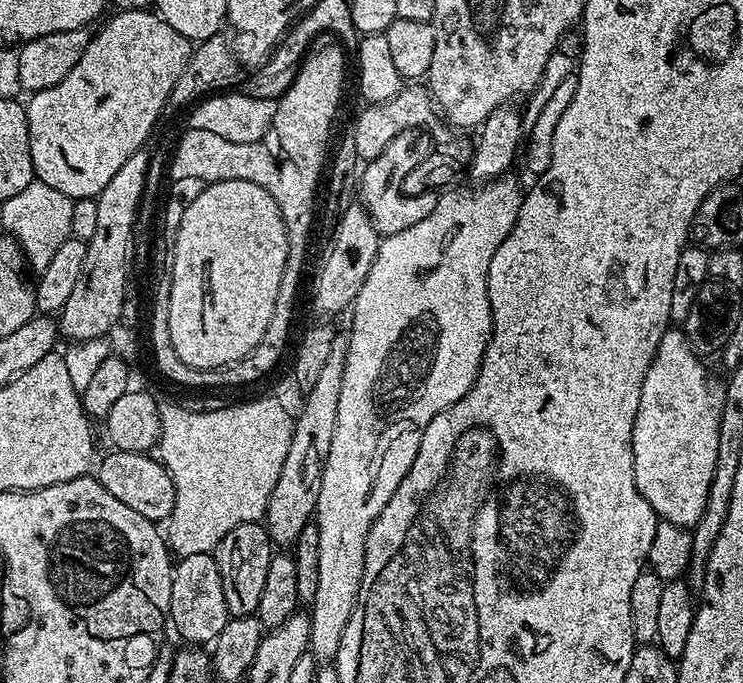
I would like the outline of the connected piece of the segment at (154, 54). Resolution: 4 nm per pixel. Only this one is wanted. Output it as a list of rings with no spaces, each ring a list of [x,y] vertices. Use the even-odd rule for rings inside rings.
[[[129,6],[125,7],[124,10],[125,12],[110,17],[105,22],[104,28],[94,32],[82,58],[78,58],[74,70],[70,70],[70,74],[66,74],[66,78],[62,78],[62,82],[58,82],[41,92],[33,92],[26,100],[28,129],[30,130],[30,158],[34,162],[35,179],[46,182],[46,186],[54,186],[54,190],[66,194],[73,201],[91,200],[99,196],[100,191],[106,186],[106,182],[110,182],[110,178],[114,178],[114,174],[118,174],[122,162],[126,162],[126,158],[130,158],[130,154],[141,151],[145,147],[144,143],[147,142],[148,135],[151,134],[152,127],[155,126],[156,119],[160,116],[160,111],[166,108],[168,95],[174,90],[174,82],[178,82],[178,74],[182,74],[190,55],[189,40],[182,34],[178,34],[178,30],[174,30],[174,26],[166,23],[155,11],[144,11]]]

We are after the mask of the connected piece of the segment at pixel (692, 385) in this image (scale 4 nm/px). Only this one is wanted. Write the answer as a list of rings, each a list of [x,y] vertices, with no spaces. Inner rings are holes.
[[[669,330],[664,333],[662,342],[658,342],[658,350],[654,354],[654,362],[650,362],[650,370],[646,370],[646,378],[642,382],[642,398],[638,402],[638,414],[634,418],[634,434],[632,435],[632,457],[634,458],[634,482],[636,489],[650,502],[660,520],[677,524],[691,530],[698,518],[702,518],[702,510],[706,510],[706,494],[710,494],[710,482],[714,478],[714,462],[718,462],[718,422],[722,418],[722,402],[724,401],[724,384],[711,380],[704,364],[699,360],[697,349],[688,343],[687,336],[680,330]]]

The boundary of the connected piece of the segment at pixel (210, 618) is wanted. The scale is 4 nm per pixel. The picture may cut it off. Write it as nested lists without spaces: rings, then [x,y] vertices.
[[[213,553],[190,554],[181,556],[175,561],[172,570],[172,601],[168,611],[171,627],[176,627],[178,635],[192,646],[208,646],[222,634],[229,622],[226,594],[222,594],[222,574],[218,574],[218,562]]]

